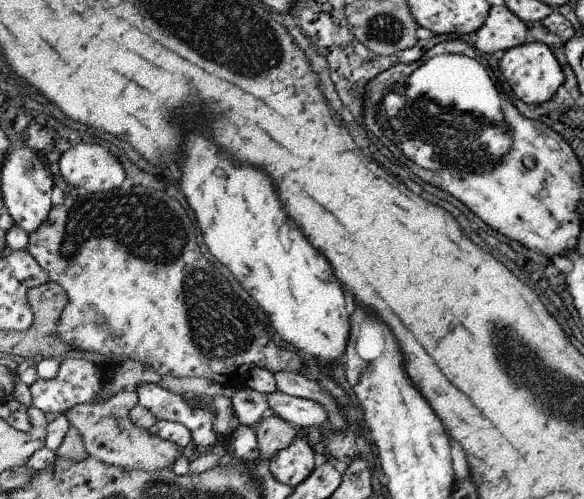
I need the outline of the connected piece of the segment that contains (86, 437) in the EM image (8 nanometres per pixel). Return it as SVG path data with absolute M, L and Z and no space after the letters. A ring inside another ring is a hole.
M134 394L113 395L100 404L76 404L68 409L64 416L68 418L71 426L80 432L86 452L89 456L110 466L132 470L164 470L172 469L176 458L182 456L182 451L176 444L154 434L148 429L136 426L129 417L130 410L134 408Z

